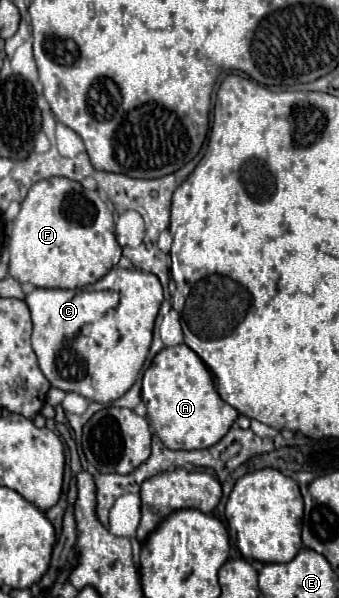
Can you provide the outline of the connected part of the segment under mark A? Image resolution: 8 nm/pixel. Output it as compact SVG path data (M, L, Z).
M186 344L164 348L156 354L142 378L142 402L146 404L154 434L172 450L210 448L226 436L238 418L236 408L218 396L212 374L204 362Z

